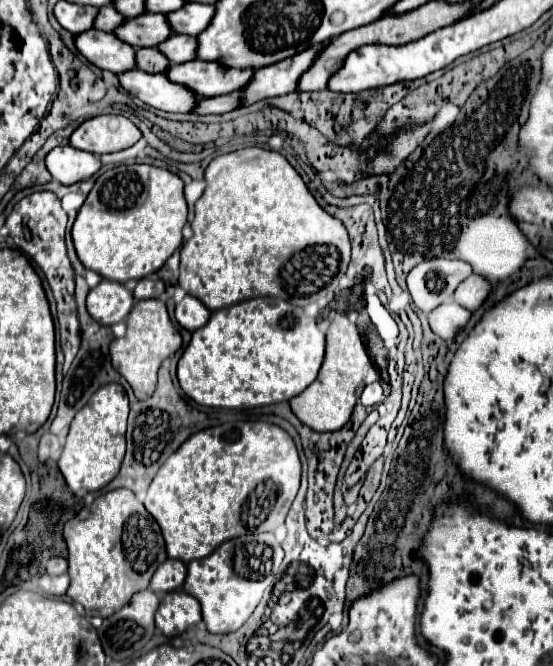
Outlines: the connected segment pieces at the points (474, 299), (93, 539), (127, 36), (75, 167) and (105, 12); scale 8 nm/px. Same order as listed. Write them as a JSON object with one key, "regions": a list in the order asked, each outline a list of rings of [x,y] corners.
{"regions":[[[[471,274],[469,278],[465,278],[465,280],[457,286],[457,290],[455,290],[455,294],[453,294],[453,300],[455,300],[459,306],[463,306],[465,310],[473,312],[473,310],[477,310],[477,308],[483,304],[483,300],[487,298],[489,290],[491,290],[491,286],[489,286],[487,280],[481,280],[481,276]]],[[[127,488],[101,494],[91,506],[75,514],[65,522],[63,538],[69,550],[67,562],[71,578],[67,596],[83,604],[87,616],[107,618],[121,610],[135,592],[149,588],[153,572],[167,560],[159,524]]],[[[145,12],[141,16],[125,20],[121,26],[113,30],[113,34],[135,48],[149,48],[167,40],[167,36],[171,36],[173,30],[165,22],[165,14]]],[[[57,146],[45,158],[47,170],[51,172],[53,180],[71,186],[91,178],[99,168],[101,162],[95,154],[75,150],[73,146]]],[[[103,6],[103,8],[99,8],[99,12],[95,16],[93,28],[103,30],[103,32],[111,32],[117,24],[121,24],[121,20],[125,20],[125,18],[113,6]]]]}

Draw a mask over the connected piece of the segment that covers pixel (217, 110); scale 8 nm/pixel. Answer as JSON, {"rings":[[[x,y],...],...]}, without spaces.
{"rings":[[[233,92],[233,94],[213,96],[213,98],[201,98],[197,100],[193,112],[195,114],[223,114],[235,108],[239,108],[239,96]]]}

